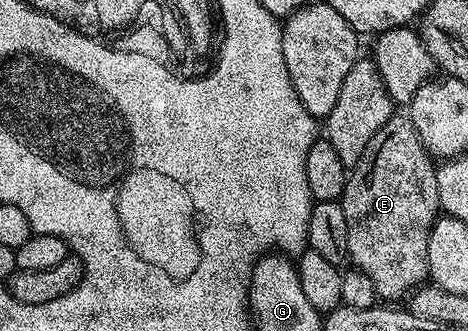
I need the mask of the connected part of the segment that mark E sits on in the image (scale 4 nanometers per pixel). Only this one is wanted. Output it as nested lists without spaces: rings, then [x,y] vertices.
[[[406,114],[390,116],[368,142],[360,162],[349,169],[340,201],[344,218],[348,221],[348,260],[368,278],[368,282],[372,282],[376,294],[383,301],[398,302],[394,300],[401,296],[409,297],[427,279],[430,270],[428,238],[440,215],[436,194],[437,173],[435,161],[420,142],[420,134],[416,134],[416,126],[412,126]]]

